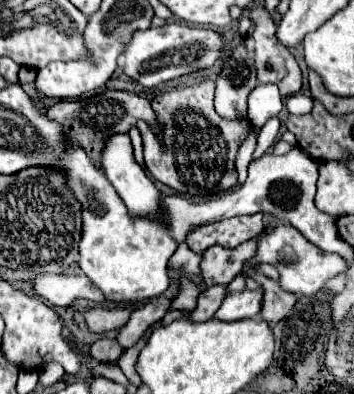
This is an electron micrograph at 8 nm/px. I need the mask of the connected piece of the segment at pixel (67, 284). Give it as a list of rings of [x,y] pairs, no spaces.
[[[37,274],[31,280],[31,288],[37,296],[51,302],[53,306],[69,306],[75,300],[103,302],[103,294],[83,274]]]

